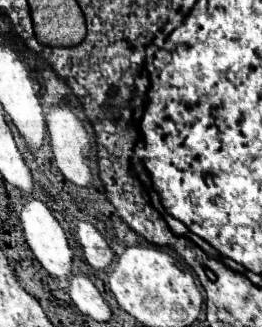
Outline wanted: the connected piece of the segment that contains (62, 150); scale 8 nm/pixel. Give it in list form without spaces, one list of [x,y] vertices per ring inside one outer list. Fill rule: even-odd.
[[[45,106],[45,118],[55,162],[63,176],[77,186],[91,186],[93,176],[87,164],[91,158],[91,138],[83,122],[69,108],[61,106]]]

